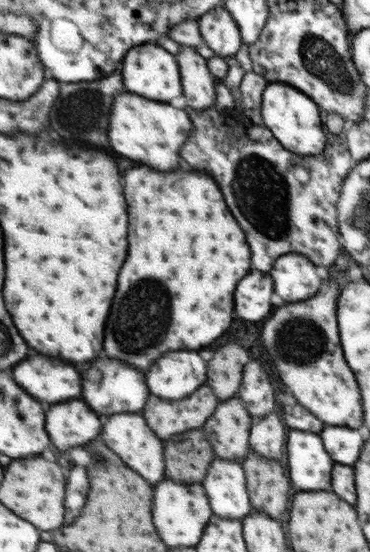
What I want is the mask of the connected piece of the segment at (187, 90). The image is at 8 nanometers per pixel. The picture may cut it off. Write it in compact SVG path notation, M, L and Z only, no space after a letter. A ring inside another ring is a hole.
M182 45L178 55L178 64L182 72L183 95L186 95L187 105L197 111L207 110L213 105L217 93L213 93L213 77L205 67L205 59L197 55L193 47Z

